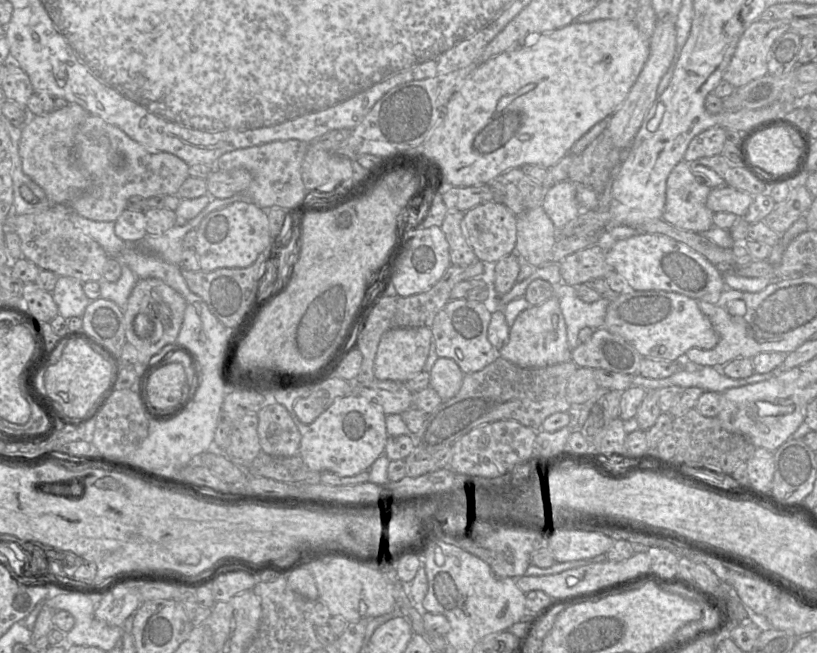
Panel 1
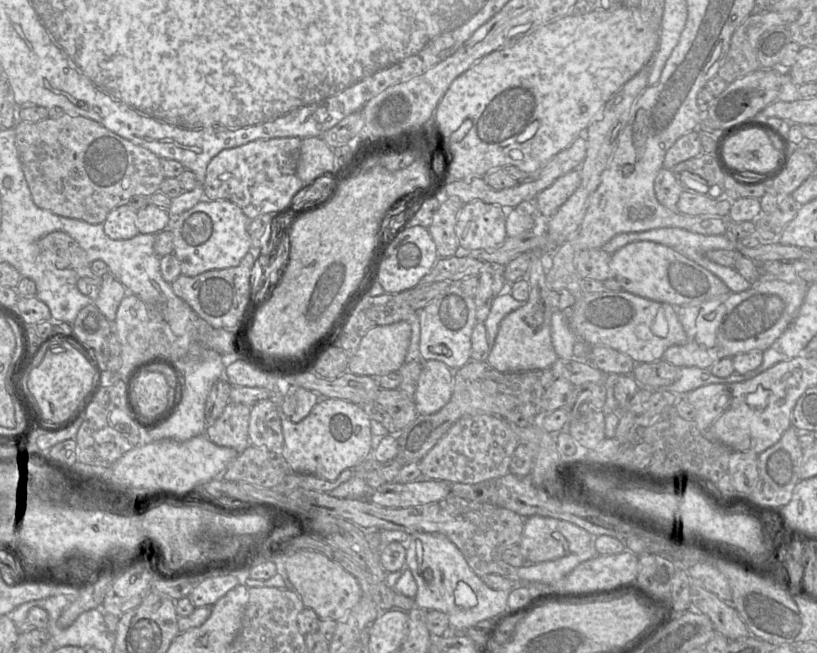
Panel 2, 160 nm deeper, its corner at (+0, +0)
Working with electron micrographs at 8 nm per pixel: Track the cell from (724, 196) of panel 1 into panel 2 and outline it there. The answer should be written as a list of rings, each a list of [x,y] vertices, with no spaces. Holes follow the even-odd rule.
[[[683,191],[679,197],[677,211],[687,215],[720,215],[728,217],[732,201],[728,198],[715,200],[701,194]]]

